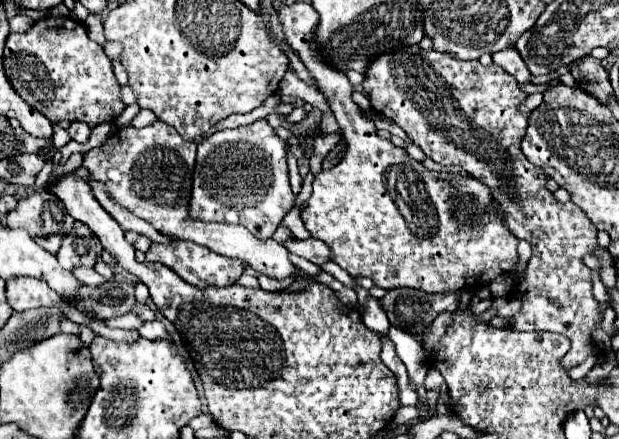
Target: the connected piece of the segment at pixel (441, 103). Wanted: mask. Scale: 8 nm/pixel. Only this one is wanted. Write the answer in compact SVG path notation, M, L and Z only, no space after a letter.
M414 45L390 55L380 55L374 61L374 67L366 71L366 81L362 83L362 87L372 103L372 109L402 127L426 157L444 167L462 167L468 175L486 183L492 191L494 201L498 201L504 213L504 223L508 225L508 229L518 239L526 239L532 245L532 257L526 263L526 269L518 275L518 281L512 289L512 297L516 297L522 307L506 327L518 331L544 329L566 335L572 341L572 353L568 353L560 361L564 369L578 367L590 355L598 355L592 331L600 327L602 311L600 303L592 295L592 271L584 265L584 255L594 255L598 247L598 229L578 205L574 205L572 201L556 201L554 195L546 189L548 175L522 155L520 143L526 135L530 113L520 111L520 105L526 101L528 93L520 89L518 81L494 63L482 67L478 61L458 61L452 55L434 49L424 51Z

